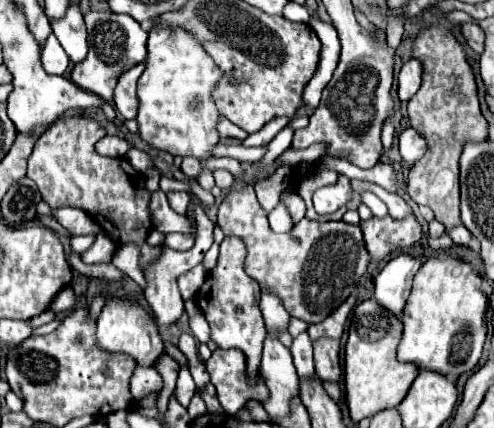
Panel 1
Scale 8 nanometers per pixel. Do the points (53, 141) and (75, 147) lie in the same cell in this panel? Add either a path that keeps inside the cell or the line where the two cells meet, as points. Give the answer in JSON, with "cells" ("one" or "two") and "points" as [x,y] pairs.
{"cells":"one","points":[[63,139],[72,142]]}

